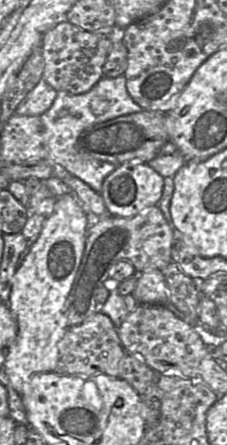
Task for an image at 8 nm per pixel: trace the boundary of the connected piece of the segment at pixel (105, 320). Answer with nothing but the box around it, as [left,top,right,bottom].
[58,311,126,377]

